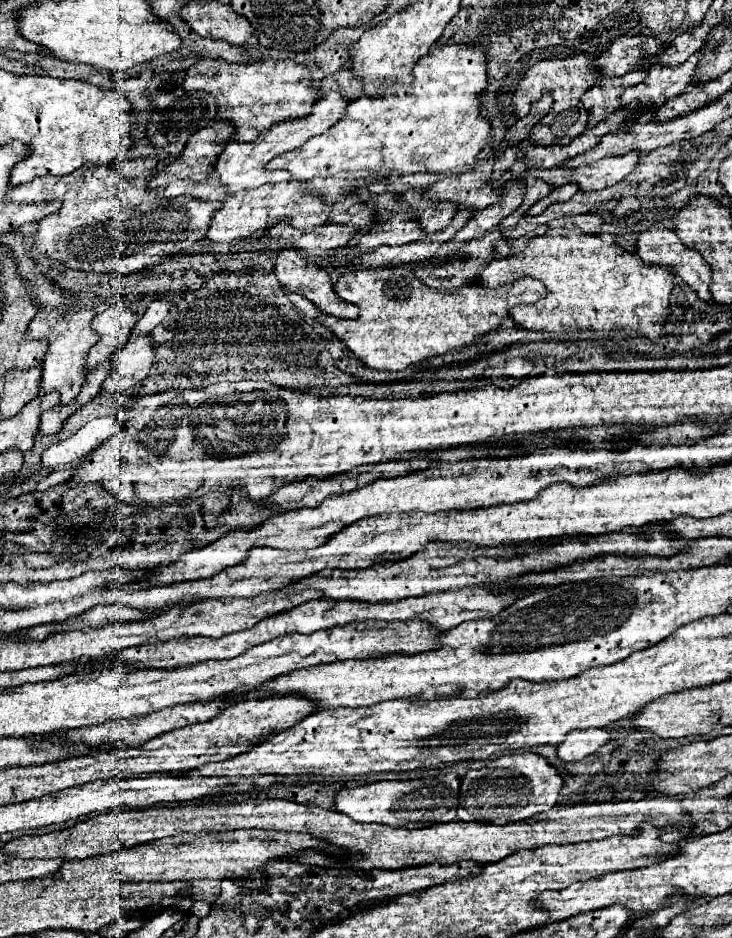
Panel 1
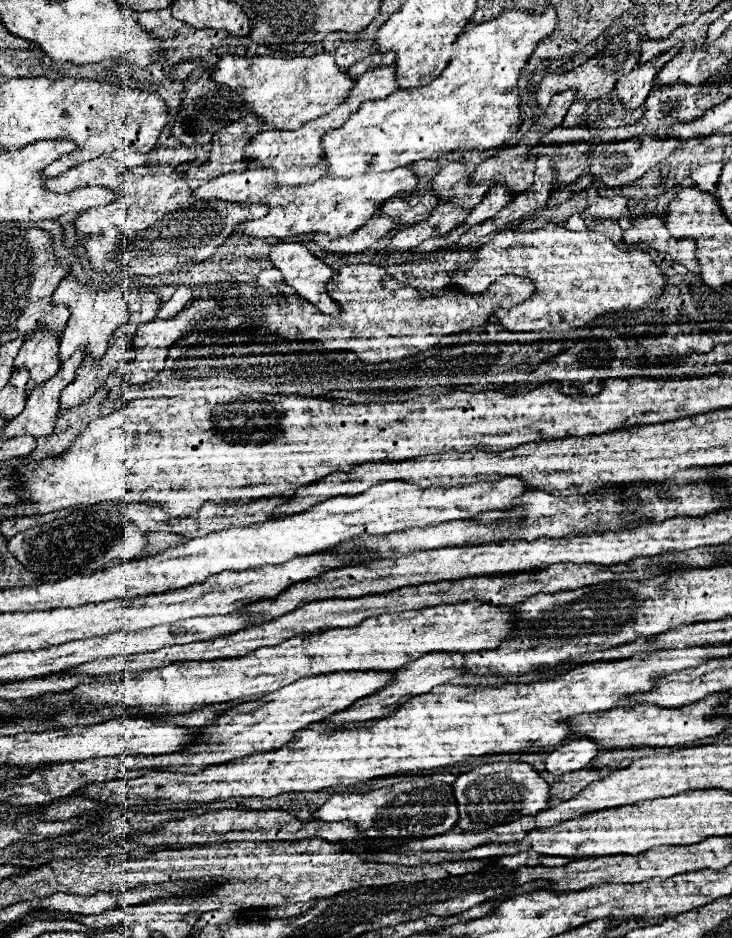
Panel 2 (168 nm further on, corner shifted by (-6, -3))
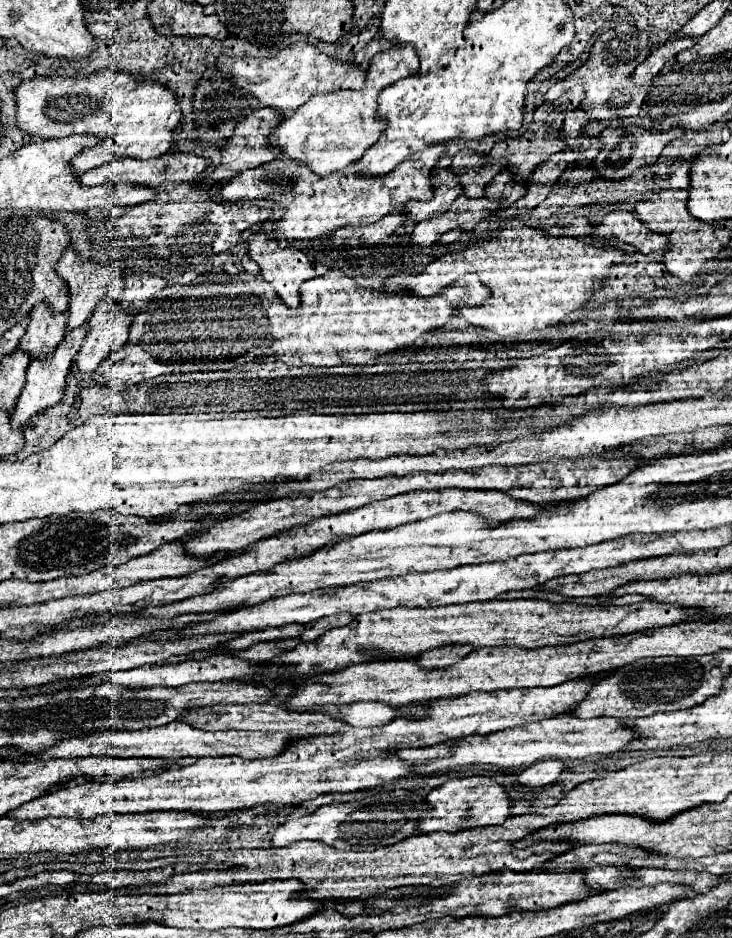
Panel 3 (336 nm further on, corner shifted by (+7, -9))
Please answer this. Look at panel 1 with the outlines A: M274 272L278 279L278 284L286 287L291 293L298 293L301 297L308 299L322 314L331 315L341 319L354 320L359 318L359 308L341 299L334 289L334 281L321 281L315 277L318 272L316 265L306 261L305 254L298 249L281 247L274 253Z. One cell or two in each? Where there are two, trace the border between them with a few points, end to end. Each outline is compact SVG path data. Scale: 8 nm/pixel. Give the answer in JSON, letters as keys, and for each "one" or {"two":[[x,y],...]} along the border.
{"A":"one"}

